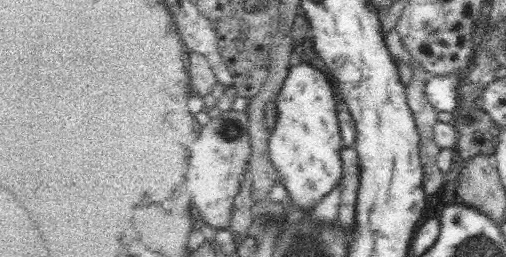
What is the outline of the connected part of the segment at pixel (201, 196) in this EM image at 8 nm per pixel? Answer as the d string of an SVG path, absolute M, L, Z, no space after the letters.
M246 110L215 111L209 122L201 128L199 138L189 148L187 186L191 192L192 206L199 210L202 220L216 229L225 229L232 217L235 197L239 194L241 177L248 170L250 160L249 116Z

